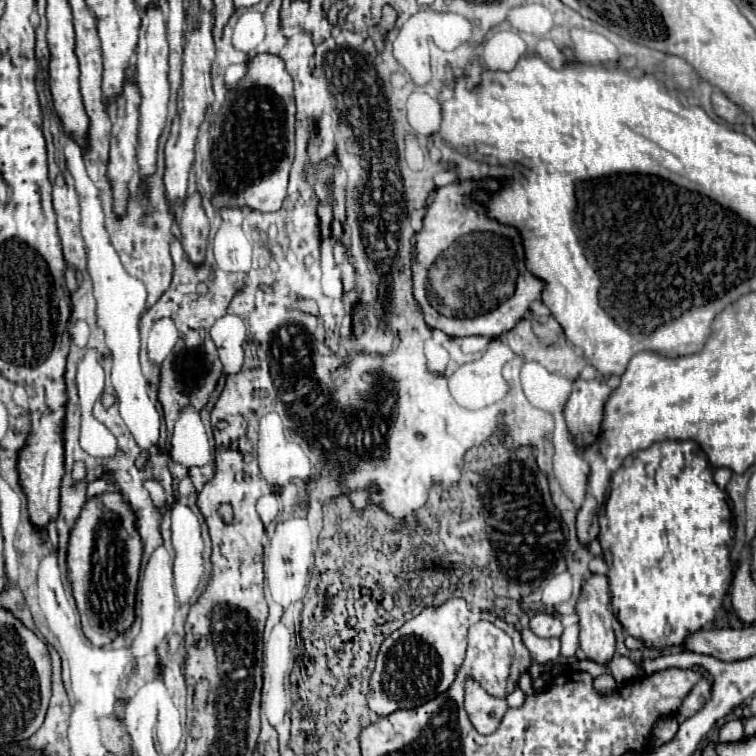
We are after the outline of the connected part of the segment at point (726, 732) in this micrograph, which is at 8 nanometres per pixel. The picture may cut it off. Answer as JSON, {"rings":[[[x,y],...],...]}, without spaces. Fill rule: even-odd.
{"rings":[[[729,720],[719,730],[721,742],[741,742],[741,738],[743,738],[743,722],[741,720]]]}

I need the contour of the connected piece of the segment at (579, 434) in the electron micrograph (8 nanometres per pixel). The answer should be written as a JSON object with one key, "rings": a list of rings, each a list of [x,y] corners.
{"rings":[[[581,376],[573,380],[573,392],[565,406],[565,420],[577,444],[591,444],[597,438],[603,404],[609,394],[611,388],[605,380],[583,380]]]}

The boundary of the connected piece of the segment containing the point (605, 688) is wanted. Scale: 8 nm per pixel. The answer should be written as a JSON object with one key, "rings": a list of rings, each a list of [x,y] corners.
{"rings":[[[603,674],[603,676],[595,678],[595,686],[597,686],[597,690],[601,690],[603,694],[607,694],[609,690],[615,690],[615,688],[617,688],[617,686],[615,686],[615,678],[613,678],[611,674]]]}

